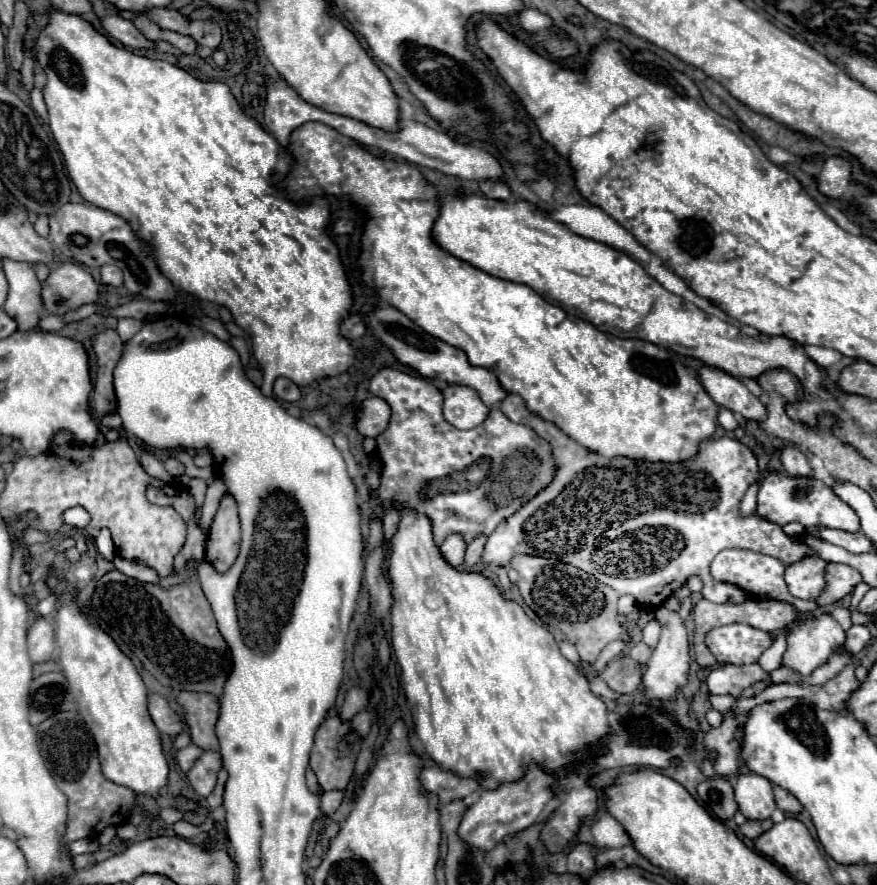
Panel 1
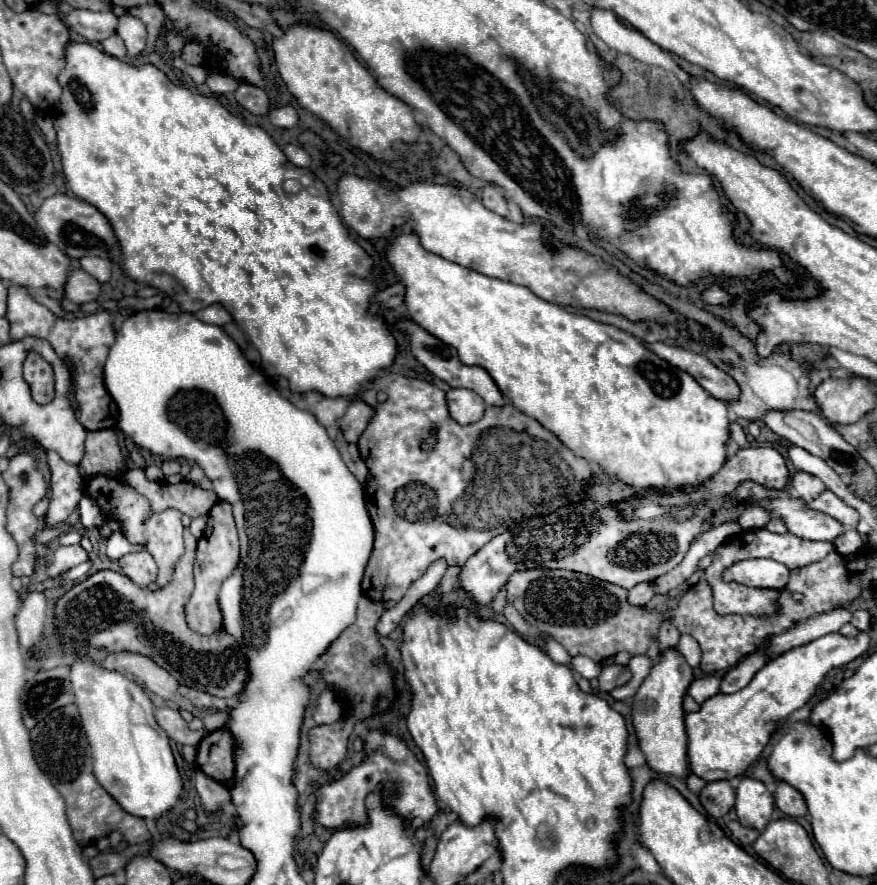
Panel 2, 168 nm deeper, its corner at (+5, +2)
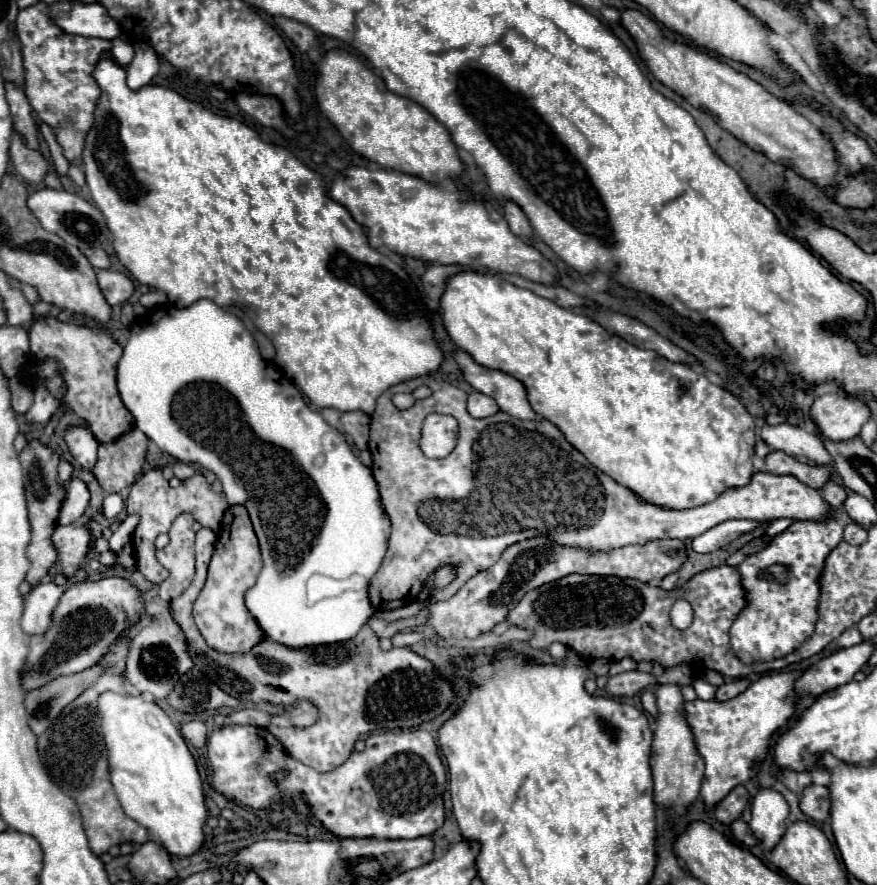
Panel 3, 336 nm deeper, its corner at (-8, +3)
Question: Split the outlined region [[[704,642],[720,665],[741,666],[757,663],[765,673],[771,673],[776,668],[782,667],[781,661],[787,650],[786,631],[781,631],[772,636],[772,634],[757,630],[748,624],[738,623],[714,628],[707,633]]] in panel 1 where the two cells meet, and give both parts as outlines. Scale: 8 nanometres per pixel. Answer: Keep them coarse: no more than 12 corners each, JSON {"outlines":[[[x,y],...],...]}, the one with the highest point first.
{"outlines":[[[736,623],[704,642],[720,665],[756,663],[773,639]],[[786,631],[776,633],[756,662],[765,673],[782,667]]]}

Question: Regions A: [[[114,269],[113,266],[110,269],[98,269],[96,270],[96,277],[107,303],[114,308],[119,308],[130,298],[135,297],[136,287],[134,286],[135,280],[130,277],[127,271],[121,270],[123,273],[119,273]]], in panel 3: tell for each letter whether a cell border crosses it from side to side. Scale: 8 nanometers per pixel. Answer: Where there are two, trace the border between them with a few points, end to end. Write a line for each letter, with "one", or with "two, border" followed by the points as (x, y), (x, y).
A: one

